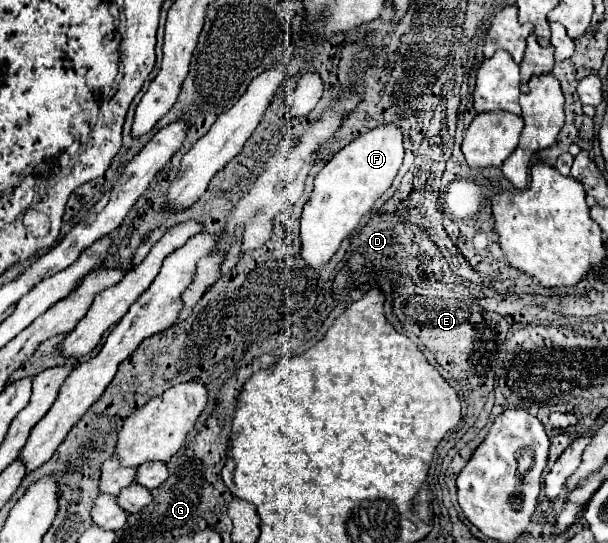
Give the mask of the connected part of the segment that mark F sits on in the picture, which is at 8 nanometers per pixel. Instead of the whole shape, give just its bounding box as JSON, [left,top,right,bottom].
[300,124,402,270]

